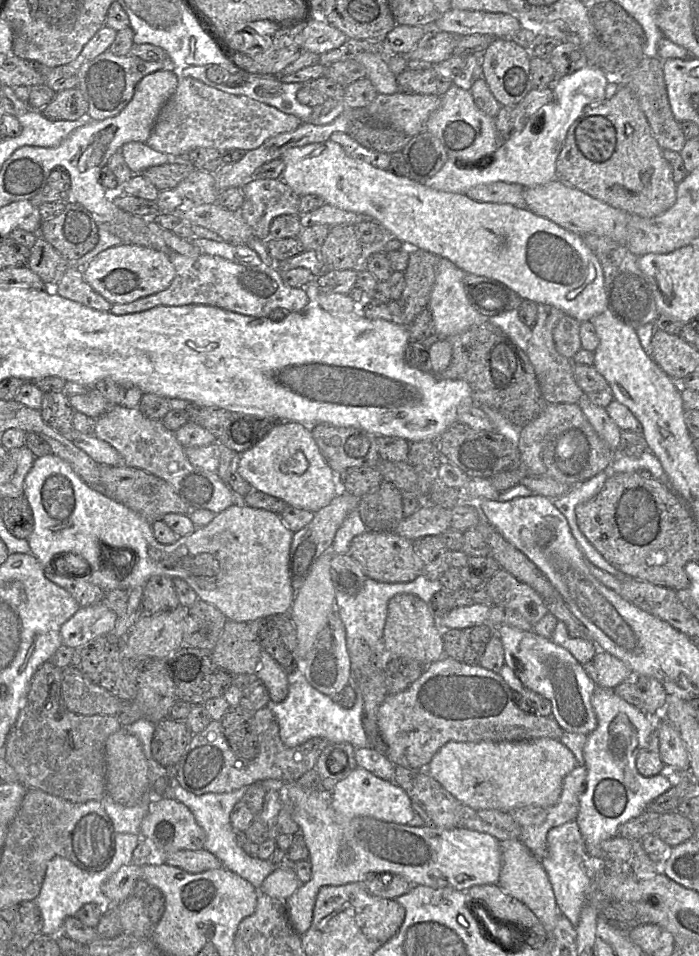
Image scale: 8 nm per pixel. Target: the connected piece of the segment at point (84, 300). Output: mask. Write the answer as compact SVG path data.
M72 264L57 285L50 287L50 289L66 299L78 302L97 311L108 312L112 306L111 303L84 281L82 269Z

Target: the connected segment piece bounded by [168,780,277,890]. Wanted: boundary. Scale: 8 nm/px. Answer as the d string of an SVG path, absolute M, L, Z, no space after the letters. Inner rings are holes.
M173 780L171 796L168 798L174 798L192 812L196 822L206 835L203 850L212 853L221 861L224 868L239 875L259 890L264 880L276 869L277 865L271 860L260 860L257 857L247 855L236 841L237 832L232 828L230 814L234 806L242 800L247 790L248 786L228 793L195 795L181 787L176 780Z

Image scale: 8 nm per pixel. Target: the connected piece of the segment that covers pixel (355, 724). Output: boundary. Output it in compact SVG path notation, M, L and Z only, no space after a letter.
M293 677L287 698L275 703L270 701L268 707L276 716L280 738L285 746L297 747L313 738L324 738L330 743L350 743L355 748L371 748L362 723L363 699L357 691L357 701L353 708L344 708L313 686L303 677Z

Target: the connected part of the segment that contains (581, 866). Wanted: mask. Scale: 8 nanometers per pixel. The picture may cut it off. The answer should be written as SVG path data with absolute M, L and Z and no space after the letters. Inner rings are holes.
M575 821L567 822L549 831L547 850L541 862L551 882L558 908L576 927L583 906L589 901L589 896L592 896L593 880L591 879L592 860L587 854L586 845Z

